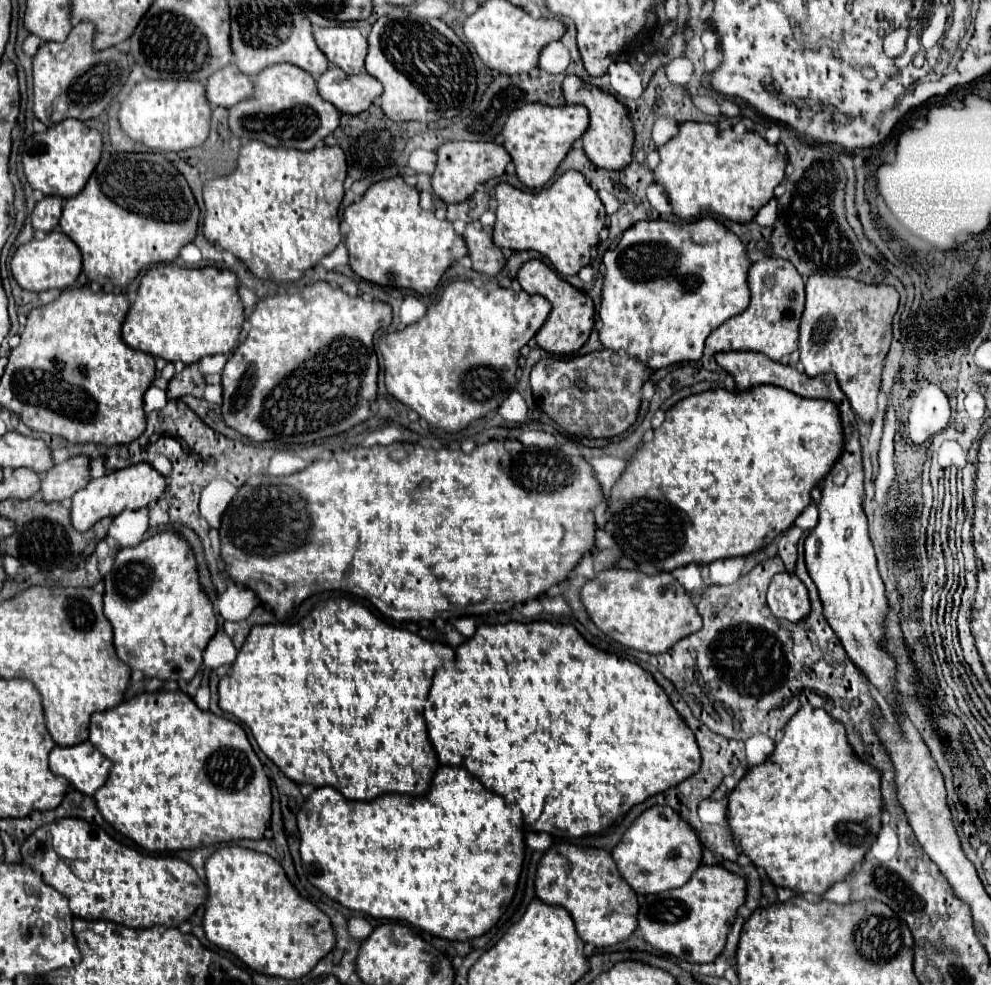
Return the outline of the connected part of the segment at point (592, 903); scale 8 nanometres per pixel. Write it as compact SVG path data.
M573 843L553 845L539 861L537 879L535 879L535 893L541 901L545 901L549 905L565 907L575 921L579 937L585 943L593 943L599 949L629 939L631 933L637 929L637 909L639 909L637 893L633 893L633 889L617 873L617 865L615 865L611 853L605 851L605 849L579 847L579 845L573 845Z

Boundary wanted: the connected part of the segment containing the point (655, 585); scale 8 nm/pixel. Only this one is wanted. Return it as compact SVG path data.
M607 569L581 589L581 599L593 623L611 639L645 653L665 653L681 637L703 627L691 595L671 573L645 575L641 571Z

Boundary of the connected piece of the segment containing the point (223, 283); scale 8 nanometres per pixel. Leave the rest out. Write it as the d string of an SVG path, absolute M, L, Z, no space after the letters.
M155 265L143 279L133 307L129 309L123 323L123 341L131 349L139 349L153 357L163 357L169 363L183 361L185 365L197 363L207 355L223 353L235 349L245 321L243 303L239 299L237 275L229 269L217 267L179 267L179 265Z

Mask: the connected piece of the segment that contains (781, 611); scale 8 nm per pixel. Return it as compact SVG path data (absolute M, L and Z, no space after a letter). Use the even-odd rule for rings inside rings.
M777 573L767 591L767 605L771 613L785 621L801 621L811 613L807 587L797 575Z

